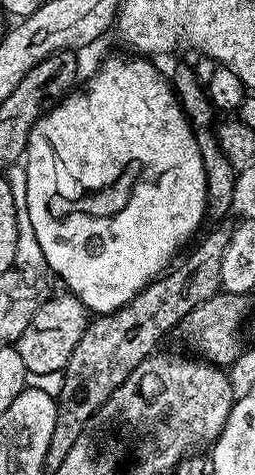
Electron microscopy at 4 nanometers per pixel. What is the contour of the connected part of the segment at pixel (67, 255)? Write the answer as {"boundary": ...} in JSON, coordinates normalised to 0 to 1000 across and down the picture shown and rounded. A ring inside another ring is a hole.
{"boundary":[[[522,120],[510,133],[404,135],[353,162],[333,192],[275,192],[235,217],[212,217],[145,253],[98,307],[90,349],[106,364],[106,448],[122,448],[122,476],[137,480],[153,524],[169,524],[176,562],[208,568],[271,602],[259,604],[267,619],[302,627],[329,642],[337,657],[369,665],[427,663],[498,644],[565,604],[580,604],[698,543],[694,526],[792,484],[788,467],[800,465],[804,453],[812,455],[812,373],[800,368],[804,349],[788,337],[788,316],[765,297],[757,261],[725,244],[710,219],[686,213],[667,168],[651,160],[643,166],[600,133],[612,131],[569,120]]]}

